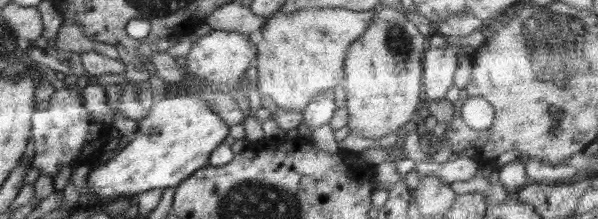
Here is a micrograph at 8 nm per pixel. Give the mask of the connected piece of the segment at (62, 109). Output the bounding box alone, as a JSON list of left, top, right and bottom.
[31,91,113,177]

